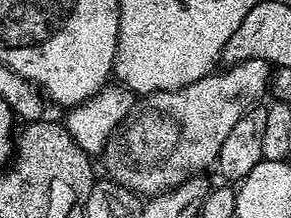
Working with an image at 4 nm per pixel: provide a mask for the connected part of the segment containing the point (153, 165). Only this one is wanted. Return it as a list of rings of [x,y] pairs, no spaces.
[[[245,60],[221,70],[206,74],[201,80],[180,90],[162,90],[146,95],[142,99],[143,107],[141,102],[130,121],[111,135],[103,149],[101,161],[107,169],[106,177],[134,194],[158,196],[190,178],[202,175],[206,166],[214,167],[221,152],[221,144],[225,144],[225,136],[229,136],[237,120],[241,120],[241,116],[245,116],[245,112],[262,99],[259,97],[268,93],[273,66],[265,60]]]

